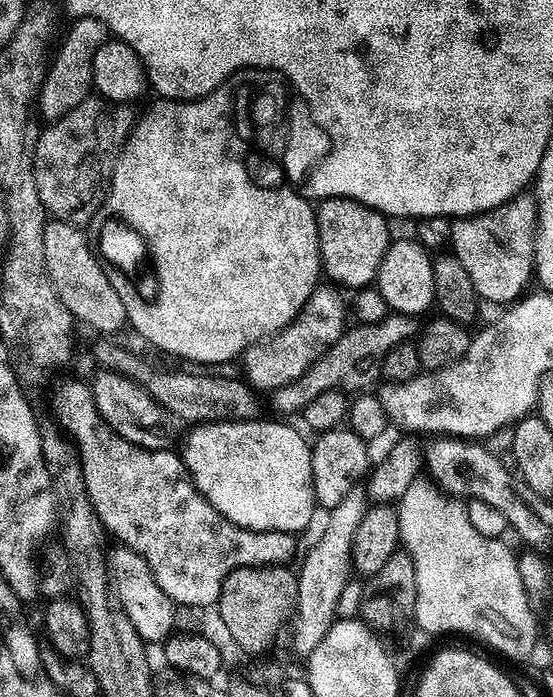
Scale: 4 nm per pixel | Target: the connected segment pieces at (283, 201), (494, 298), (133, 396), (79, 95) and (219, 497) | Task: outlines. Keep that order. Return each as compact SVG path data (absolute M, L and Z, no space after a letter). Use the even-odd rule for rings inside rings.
M245 70L223 80L213 92L199 100L161 99L148 113L137 121L128 141L116 159L112 185L104 199L100 224L98 252L110 278L110 286L118 290L122 306L126 306L128 324L148 344L160 352L169 352L180 360L193 360L193 365L235 361L245 348L257 342L267 341L276 335L306 306L310 294L322 280L320 263L320 239L315 207L307 196L301 194L284 175L281 164L284 147L287 146L290 85L278 72Z
M521 194L494 210L452 220L451 255L466 266L481 301L507 306L523 297L536 266L536 197Z
M100 370L97 373L96 377L91 377L90 383L98 414L102 414L106 423L119 436L126 438L126 442L139 448L171 449L175 445L172 443L181 439L182 421L161 406L145 388L117 372Z
M82 16L71 21L68 33L59 37L55 45L56 57L51 57L44 73L44 81L38 97L38 116L41 121L51 122L70 114L78 102L82 102L93 91L92 71L94 70L94 54L104 44L106 29L102 22L89 16Z
M260 419L193 427L188 441L187 436L183 441L184 465L210 506L230 522L255 532L300 534L318 512L309 441L304 441L305 433L299 427L288 425L291 423Z

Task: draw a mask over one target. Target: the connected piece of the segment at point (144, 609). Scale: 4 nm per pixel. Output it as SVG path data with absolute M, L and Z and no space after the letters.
M123 546L115 547L107 549L110 583L122 610L126 610L126 618L130 618L130 626L134 626L136 633L146 642L167 640L174 630L172 623L176 620L177 605L172 603L166 590L158 586L150 566L134 549Z

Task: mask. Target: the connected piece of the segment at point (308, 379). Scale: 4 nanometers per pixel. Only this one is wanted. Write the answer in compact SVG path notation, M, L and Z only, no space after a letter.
M389 314L382 322L357 323L355 327L345 330L338 338L338 342L334 342L334 346L330 346L330 350L326 350L326 354L322 354L322 358L318 358L314 366L310 366L302 375L294 378L294 382L286 382L286 386L272 389L270 393L272 408L276 412L281 412L276 414L292 418L288 416L294 415L295 412L296 415L303 413L304 408L310 406L310 402L314 402L314 398L318 398L318 394L326 390L359 394L371 389L373 387L371 384L381 379L380 371L382 362L386 362L386 354L390 354L394 346L407 344L417 335L418 320L415 316Z

